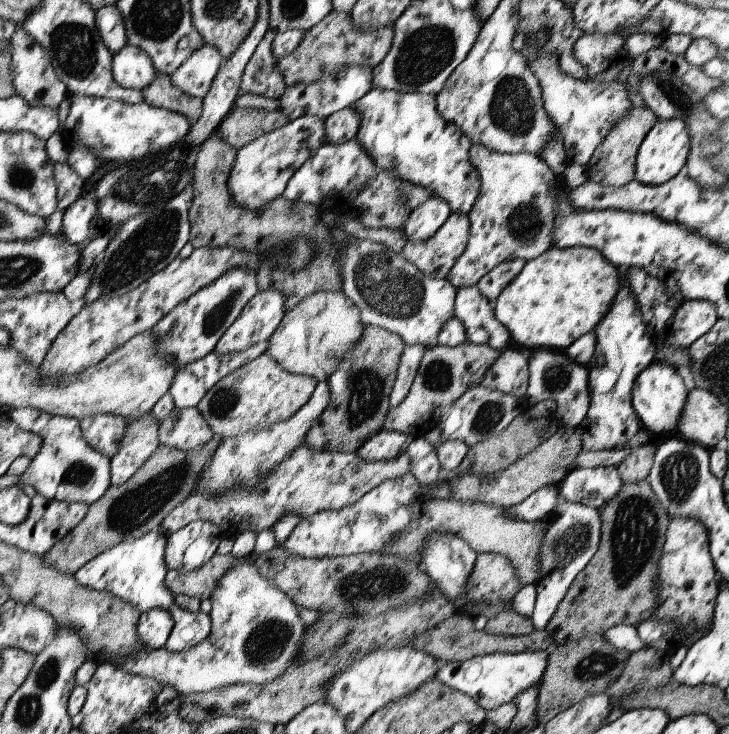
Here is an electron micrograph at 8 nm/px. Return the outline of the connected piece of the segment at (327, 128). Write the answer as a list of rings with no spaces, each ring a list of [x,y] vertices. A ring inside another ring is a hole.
[[[354,105],[331,114],[324,119],[324,144],[338,146],[344,141],[354,139],[360,122],[362,118]]]

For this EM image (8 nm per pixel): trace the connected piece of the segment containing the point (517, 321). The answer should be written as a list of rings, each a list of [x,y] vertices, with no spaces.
[[[551,246],[542,256],[525,262],[522,272],[500,292],[496,302],[493,302],[496,320],[508,328],[514,342],[524,349],[534,351],[544,348],[564,352],[580,336],[596,330],[600,320],[606,316],[614,296],[620,290],[617,276],[617,267],[608,262],[596,248]]]

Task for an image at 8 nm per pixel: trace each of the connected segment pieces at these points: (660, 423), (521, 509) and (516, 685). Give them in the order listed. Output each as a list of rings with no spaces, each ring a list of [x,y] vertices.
[[[662,360],[653,362],[638,374],[632,387],[632,404],[642,428],[656,440],[678,435],[678,420],[682,420],[682,410],[686,406],[687,388],[684,377],[668,363]]]
[[[542,486],[536,492],[530,494],[526,500],[509,507],[508,514],[516,518],[516,520],[536,522],[554,511],[559,497],[558,486]]]
[[[549,650],[523,653],[496,653],[486,656],[475,656],[462,662],[444,662],[439,660],[436,678],[452,688],[468,694],[479,705],[492,712],[492,710],[511,703],[520,692],[526,688],[539,686],[541,678],[546,672]]]

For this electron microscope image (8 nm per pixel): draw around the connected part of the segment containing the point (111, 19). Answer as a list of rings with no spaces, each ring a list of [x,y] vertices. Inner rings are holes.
[[[104,6],[95,11],[95,22],[99,28],[99,34],[103,42],[115,57],[124,46],[128,45],[126,28],[122,21],[122,15],[115,6]]]

